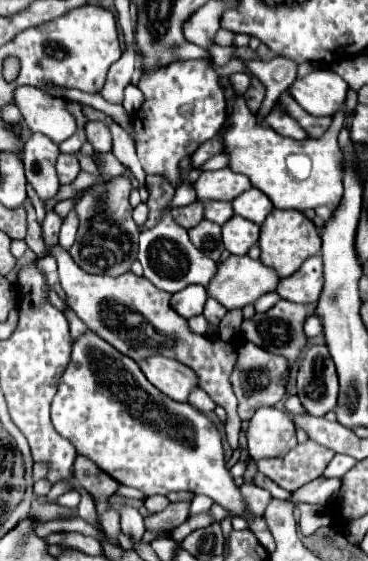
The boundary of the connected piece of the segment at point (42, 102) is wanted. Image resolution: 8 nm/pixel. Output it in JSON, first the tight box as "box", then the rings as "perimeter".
{"box":[16,87,76,143],"perimeter":[[[18,87],[16,99],[28,127],[50,137],[54,143],[66,141],[76,131],[76,121],[66,109],[64,99],[54,99],[36,87]]]}

